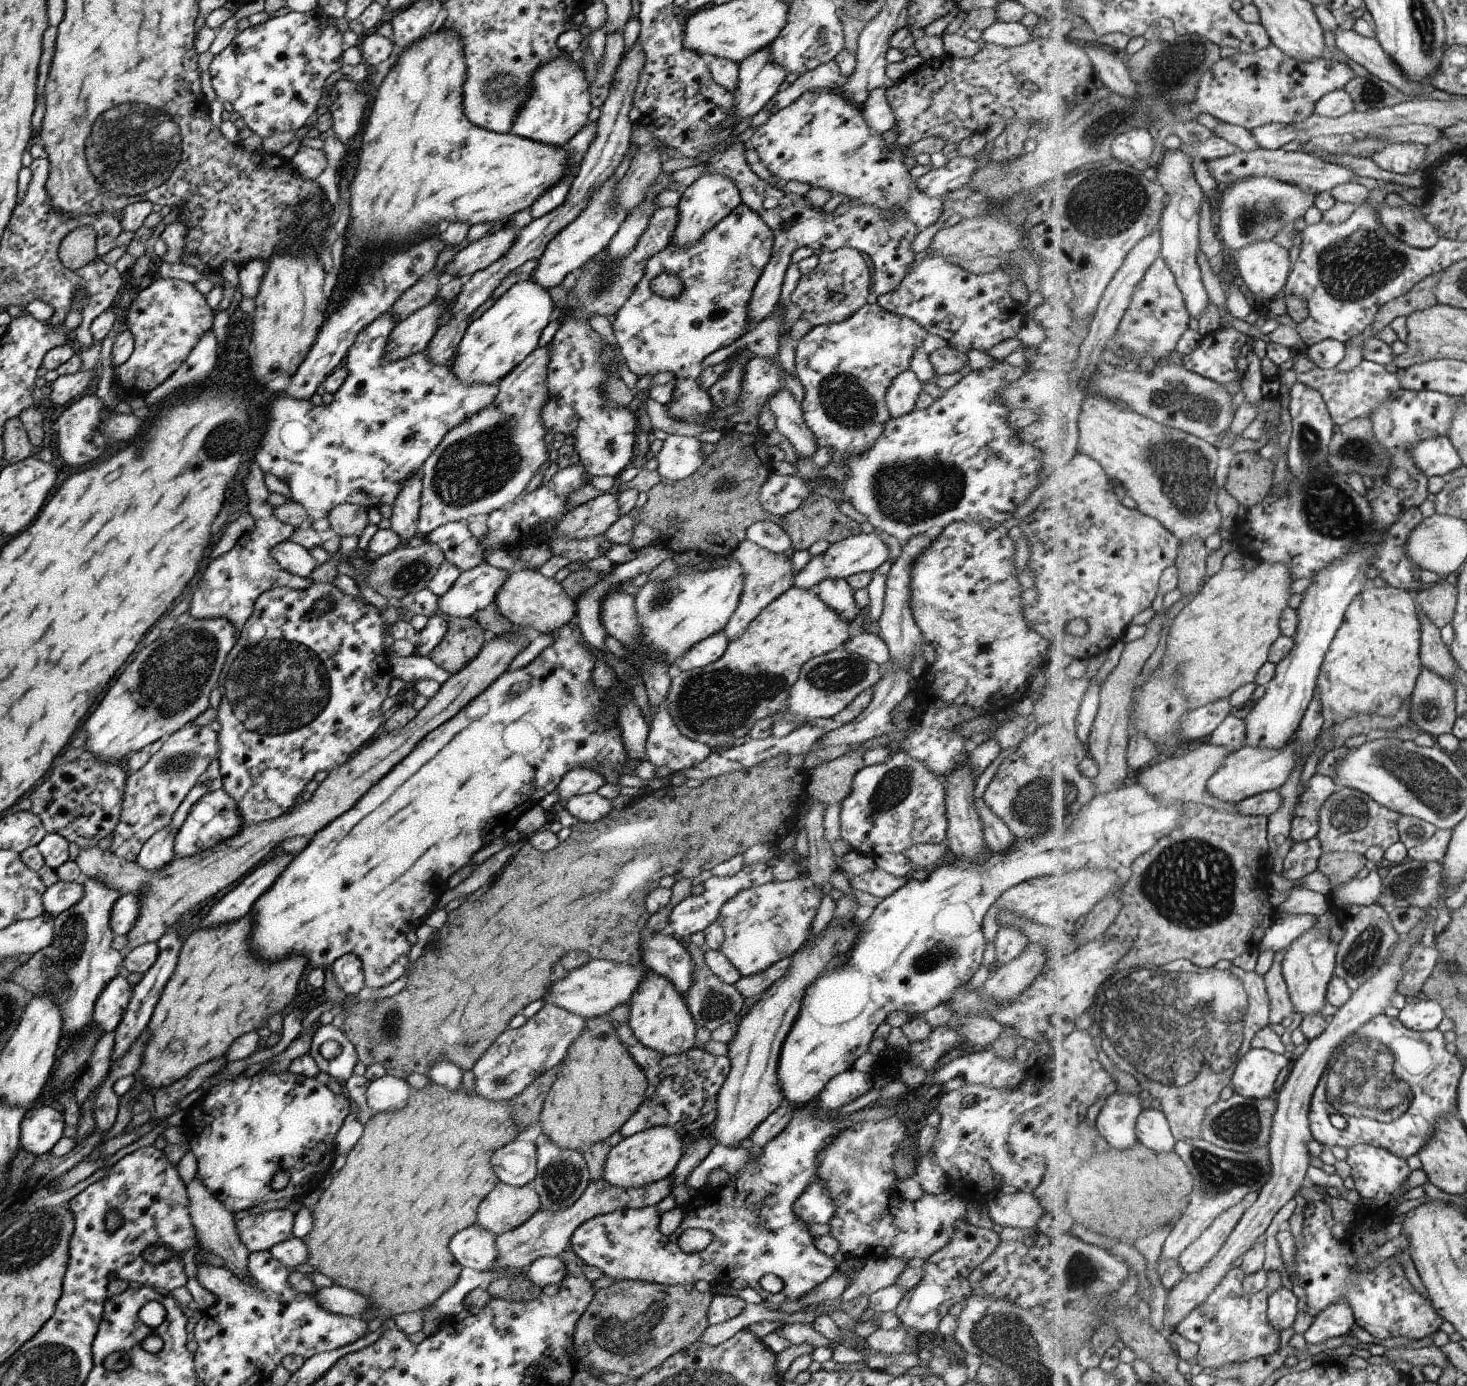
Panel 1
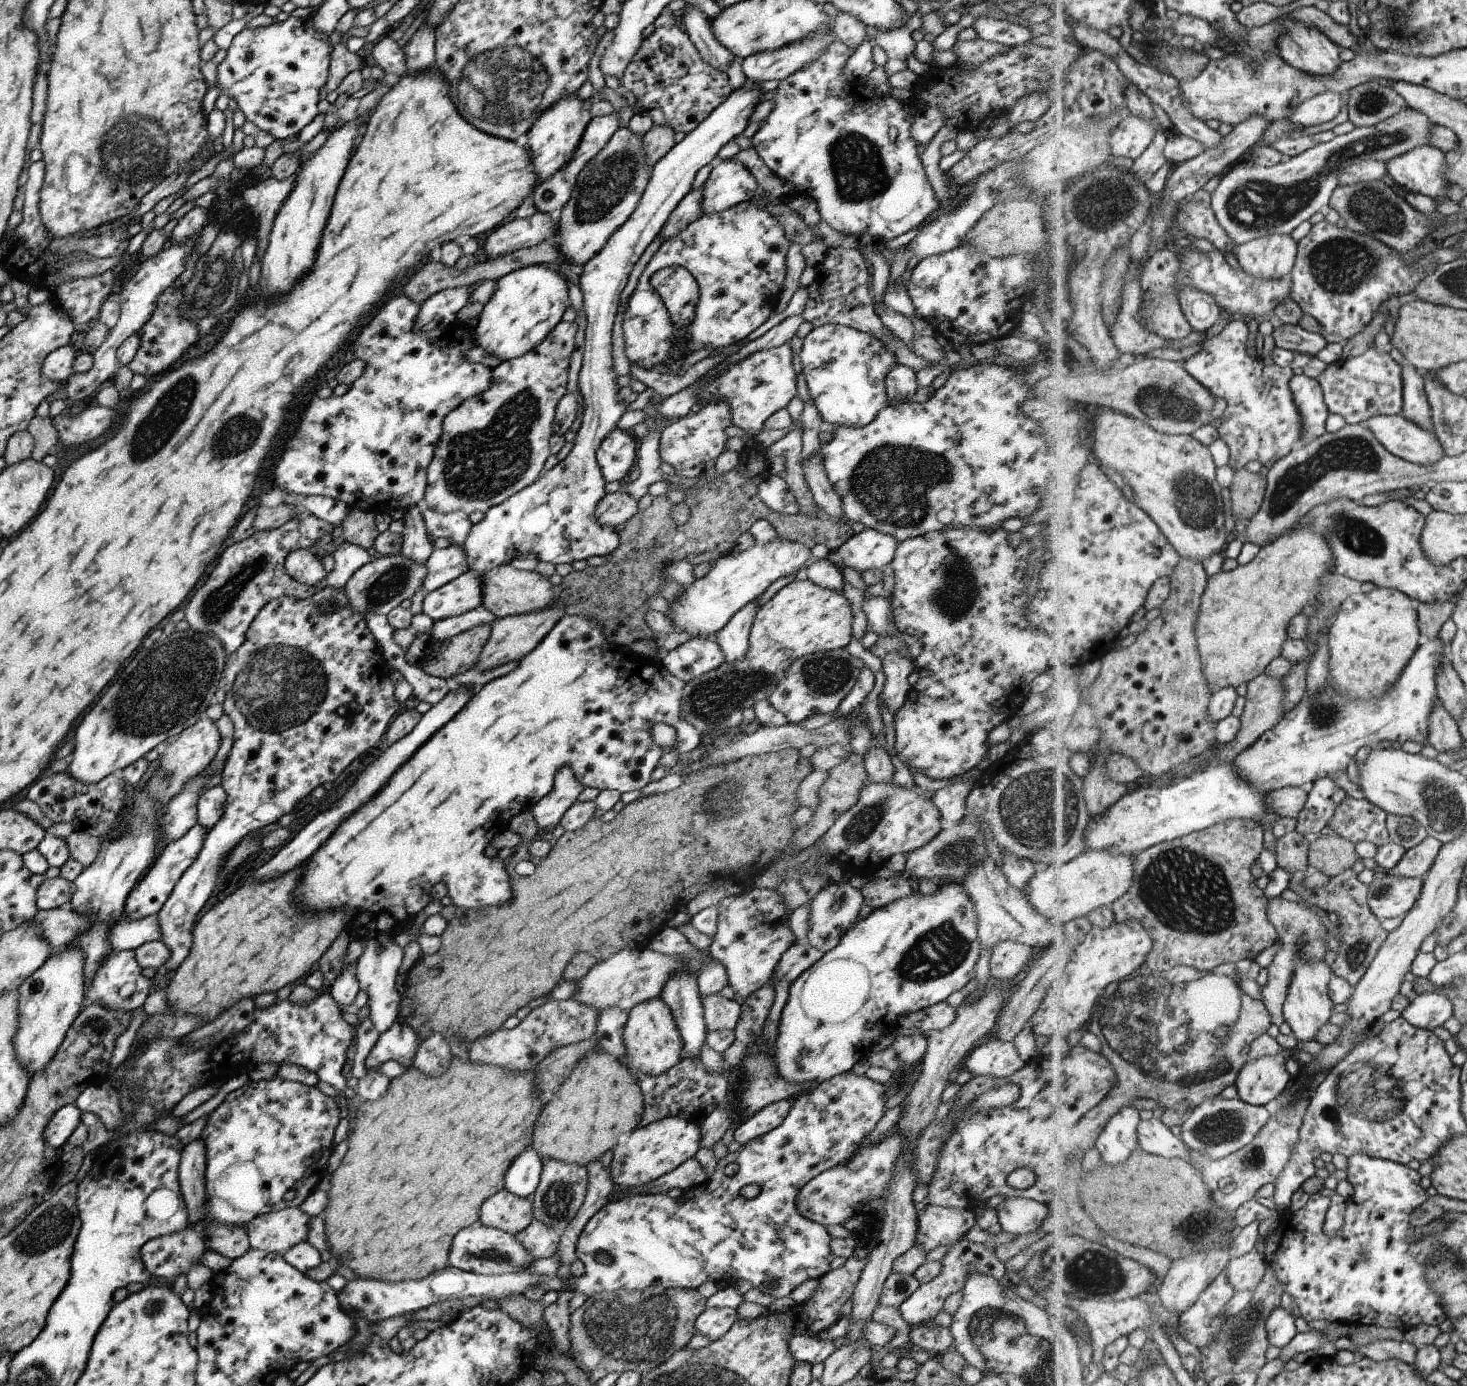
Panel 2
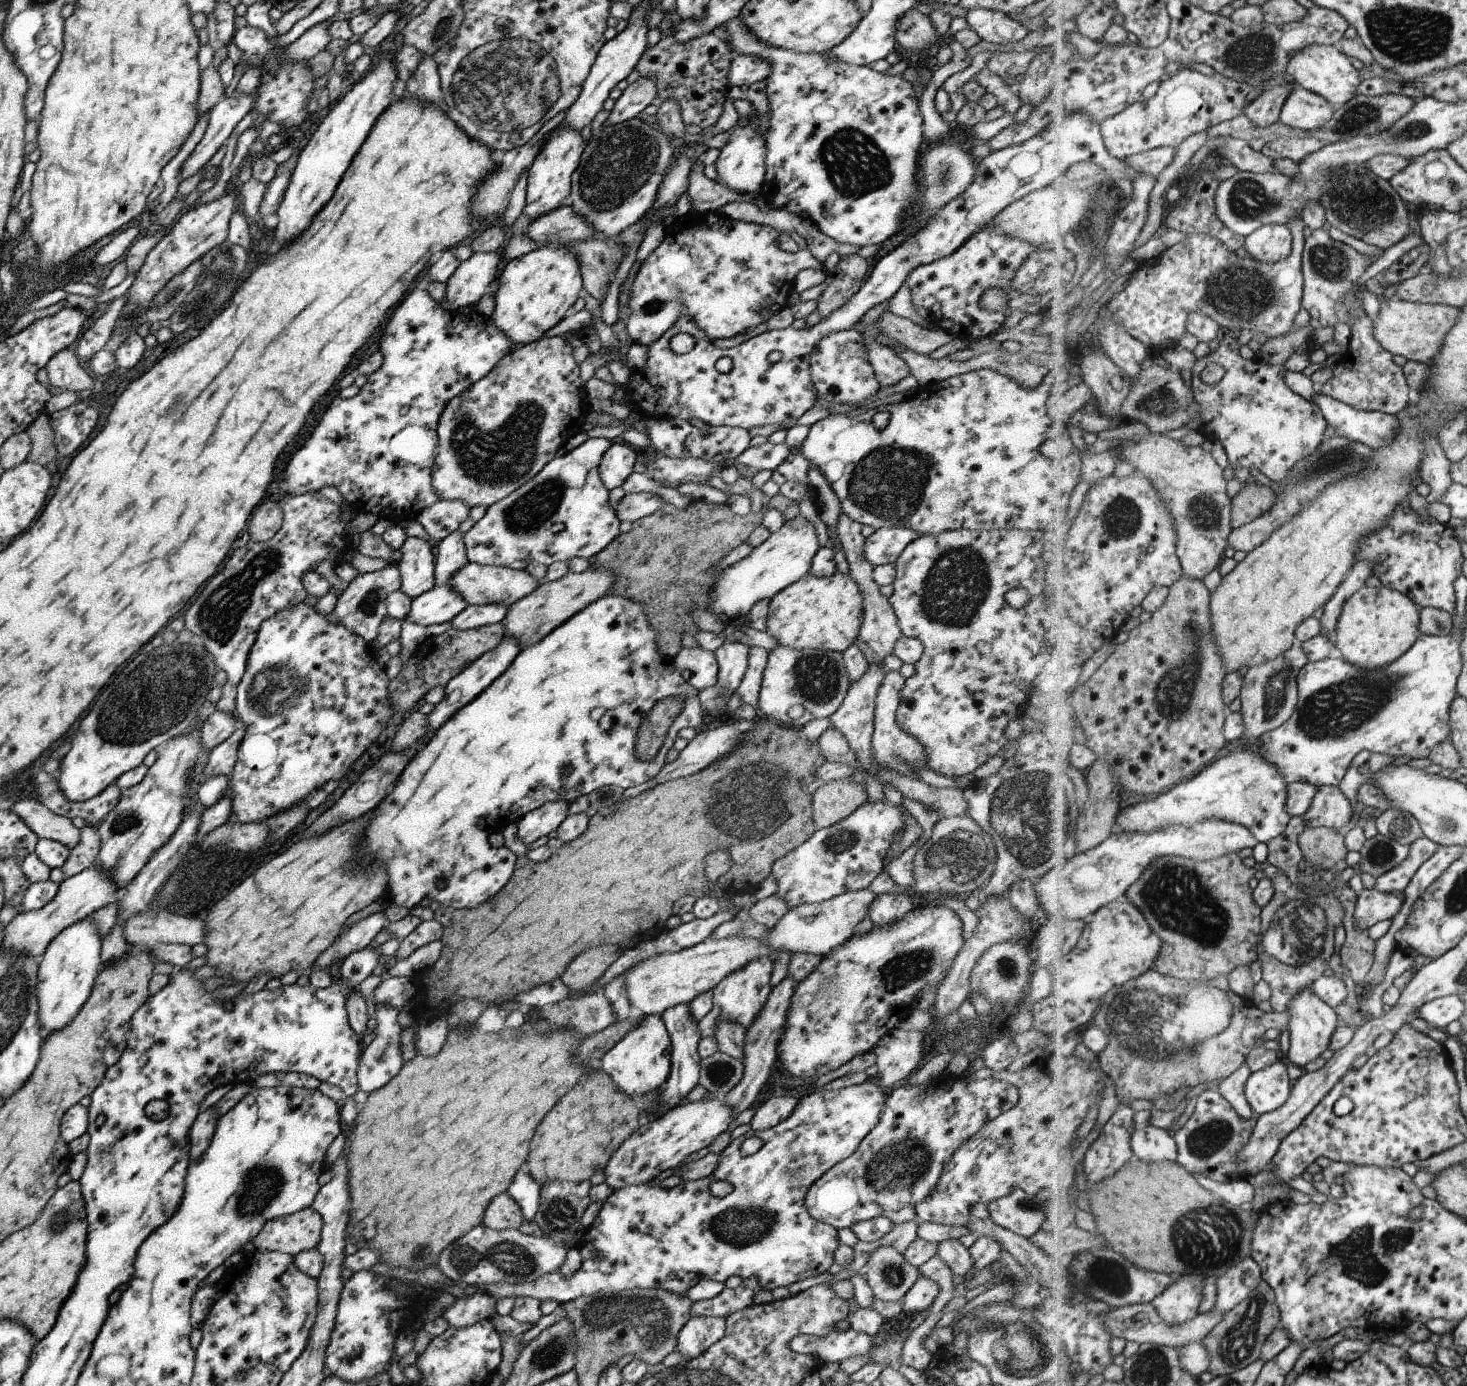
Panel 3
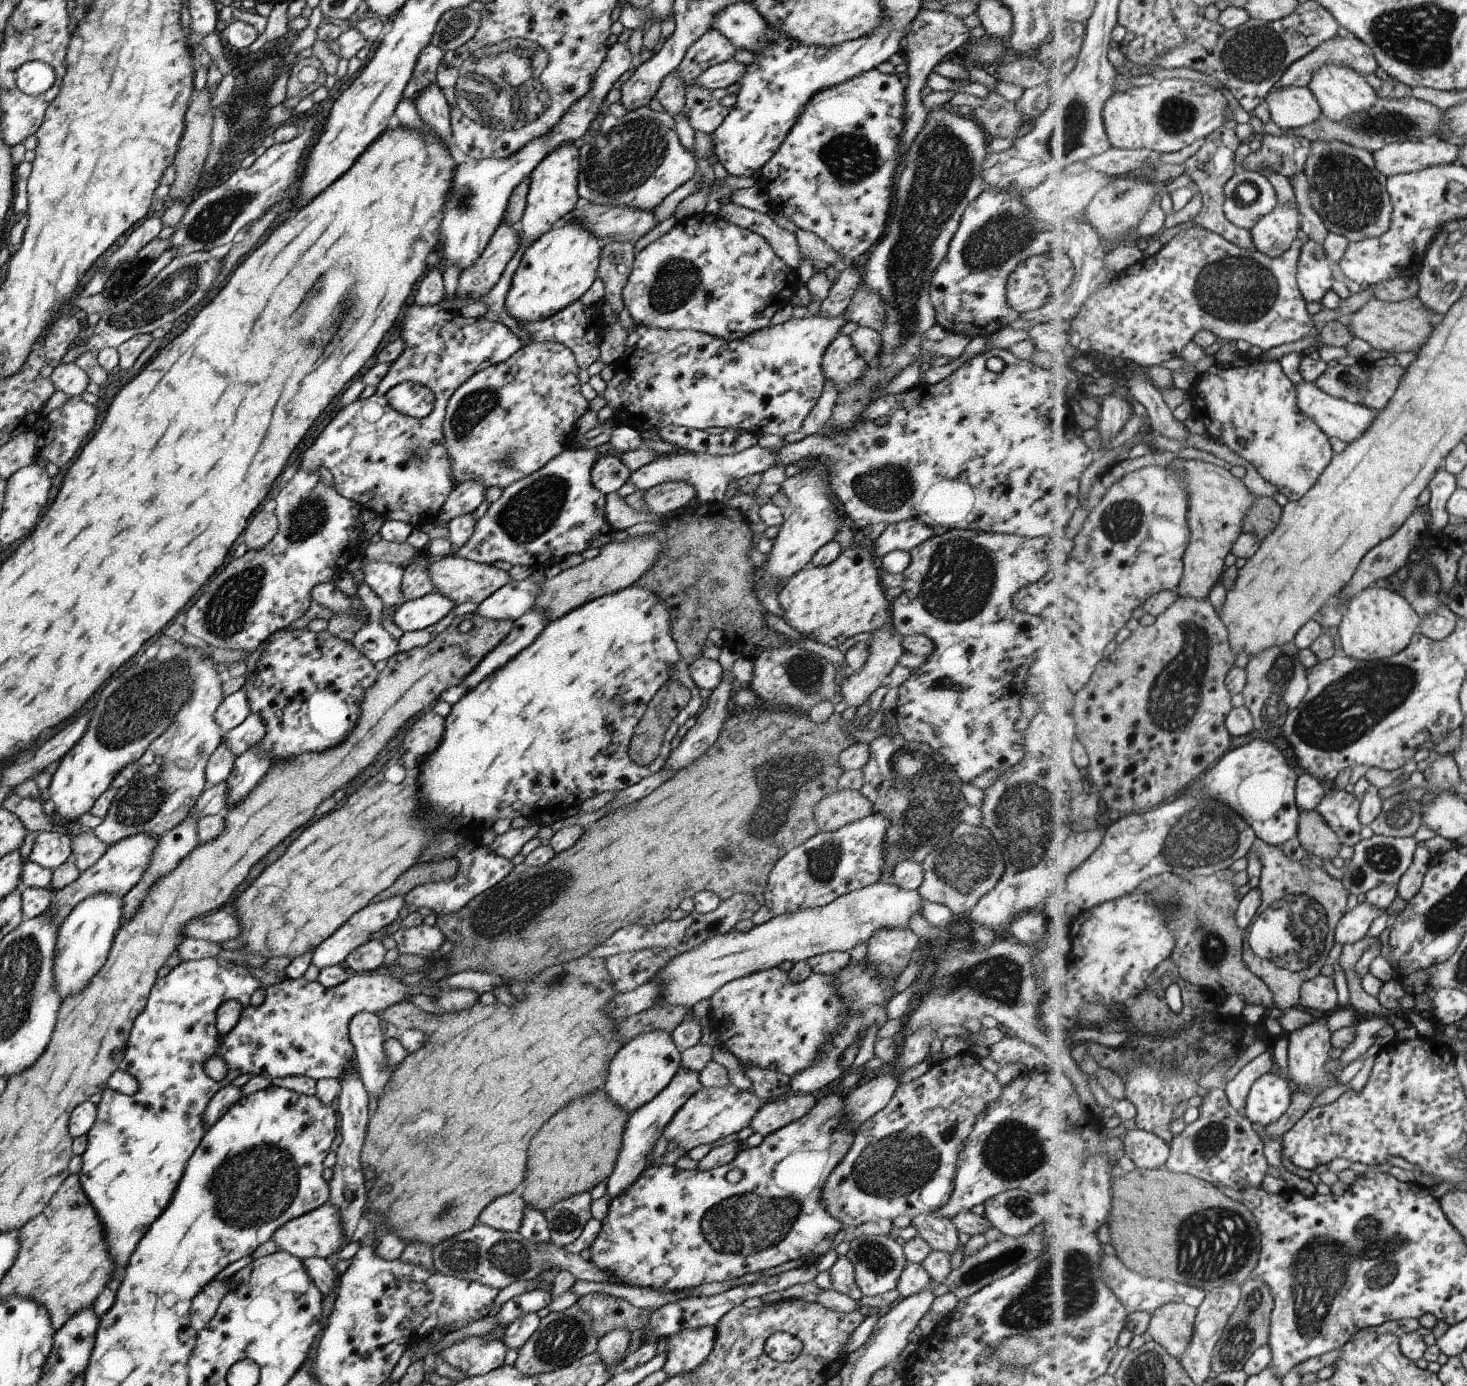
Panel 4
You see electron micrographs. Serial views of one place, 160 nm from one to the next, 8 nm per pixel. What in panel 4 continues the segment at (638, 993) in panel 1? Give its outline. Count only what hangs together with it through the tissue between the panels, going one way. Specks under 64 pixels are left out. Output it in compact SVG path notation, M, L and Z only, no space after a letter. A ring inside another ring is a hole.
M655 1030L635 1036L623 1044L609 1062L603 1090L605 1096L630 1115L653 1100L673 1080L679 1069L680 1052L667 1032Z

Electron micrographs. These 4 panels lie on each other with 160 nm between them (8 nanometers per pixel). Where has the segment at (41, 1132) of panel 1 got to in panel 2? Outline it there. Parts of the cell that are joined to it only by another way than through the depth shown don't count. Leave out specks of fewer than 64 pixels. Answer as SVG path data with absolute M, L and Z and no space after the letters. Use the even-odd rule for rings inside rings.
M69 1103L62 1108L59 1108L51 1120L45 1124L43 1130L43 1140L47 1146L58 1149L69 1139L73 1134L79 1122L81 1121L82 1112L73 1103Z

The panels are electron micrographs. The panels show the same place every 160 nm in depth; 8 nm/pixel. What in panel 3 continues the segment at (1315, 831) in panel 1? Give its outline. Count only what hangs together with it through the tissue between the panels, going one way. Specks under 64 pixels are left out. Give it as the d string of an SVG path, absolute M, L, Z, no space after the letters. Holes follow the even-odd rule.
M1322 785L1313 800L1311 809L1304 815L1306 826L1330 827L1335 830L1347 826L1353 815L1354 805L1341 791L1339 785Z

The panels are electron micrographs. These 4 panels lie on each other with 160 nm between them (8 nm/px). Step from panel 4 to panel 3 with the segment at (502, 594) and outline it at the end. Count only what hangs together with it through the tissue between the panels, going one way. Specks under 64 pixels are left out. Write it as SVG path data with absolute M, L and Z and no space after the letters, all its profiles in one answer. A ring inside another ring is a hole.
M497 602L485 605L468 605L450 621L451 627L456 630L468 630L498 624L505 618L507 610L509 610L509 606L497 604Z

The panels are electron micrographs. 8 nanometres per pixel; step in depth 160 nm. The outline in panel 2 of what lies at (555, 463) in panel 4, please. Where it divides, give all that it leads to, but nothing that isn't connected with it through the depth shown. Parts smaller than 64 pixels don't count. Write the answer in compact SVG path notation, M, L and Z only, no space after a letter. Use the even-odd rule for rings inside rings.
M746 79L741 88L731 91L708 118L657 160L633 213L611 234L601 250L579 269L578 286L586 321L584 338L579 342L583 348L583 360L577 378L579 393L585 404L581 426L576 431L573 444L553 468L542 471L535 482L489 508L483 519L471 526L461 547L469 570L481 574L495 566L509 565L511 560L529 553L534 554L538 561L571 565L574 561L585 561L591 556L607 556L617 549L617 532L611 527L597 524L593 514L595 506L606 492L606 483L598 470L595 452L627 406L617 400L620 387L615 383L615 378L618 375L611 365L611 326L619 295L633 265L658 235L681 198L692 190L696 172L714 158L723 145L742 134L762 94L757 83Z

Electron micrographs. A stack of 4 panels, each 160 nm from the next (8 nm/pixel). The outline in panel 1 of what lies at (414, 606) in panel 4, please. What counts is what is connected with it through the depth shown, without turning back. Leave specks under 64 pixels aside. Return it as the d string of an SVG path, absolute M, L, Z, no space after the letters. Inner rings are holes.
M485 562L461 571L449 590L437 597L436 614L453 618L472 617L475 612L493 603L508 573Z

